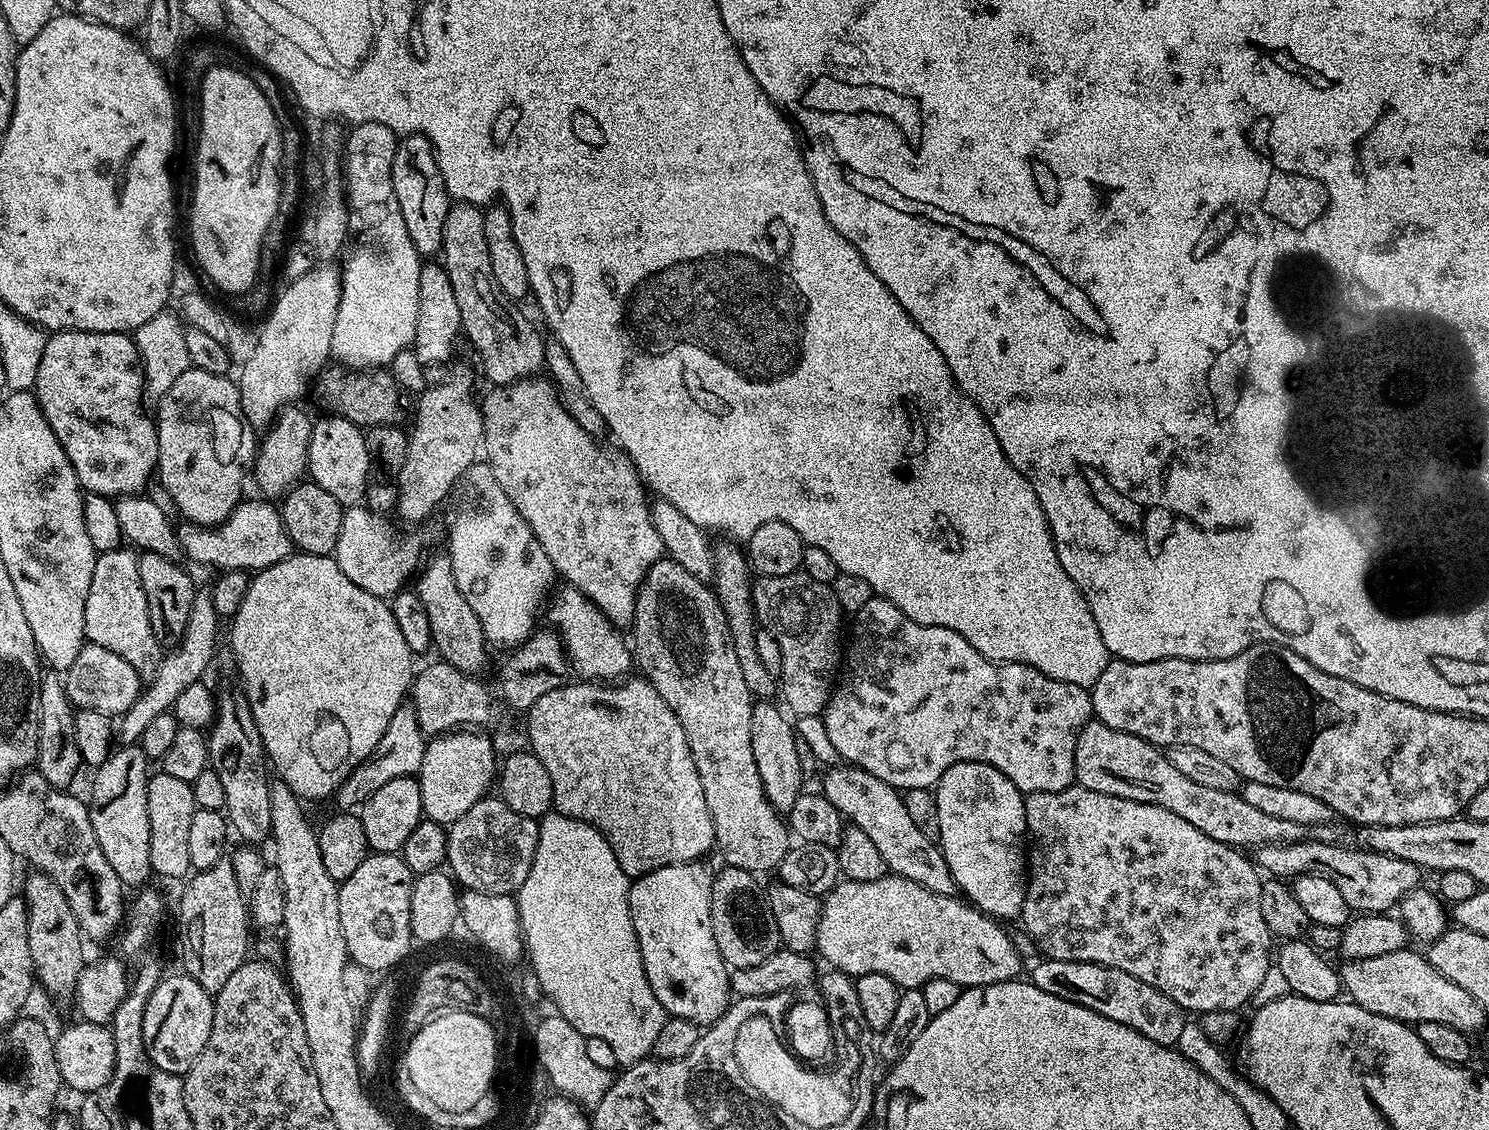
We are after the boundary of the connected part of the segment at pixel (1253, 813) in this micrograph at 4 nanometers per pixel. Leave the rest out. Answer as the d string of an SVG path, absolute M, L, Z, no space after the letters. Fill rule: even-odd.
M1095 718L1083 725L1076 734L1074 766L1075 783L1079 787L1098 790L1098 794L1110 794L1114 798L1160 804L1166 810L1178 814L1178 818L1186 818L1190 826L1198 826L1202 834L1229 844L1232 848L1255 850L1277 842L1293 844L1307 840L1310 836L1306 826L1298 826L1298 822L1285 822L1283 818L1273 818L1271 814L1261 814L1236 792L1213 790L1193 782L1171 765L1167 755L1157 745L1134 734L1114 730Z

